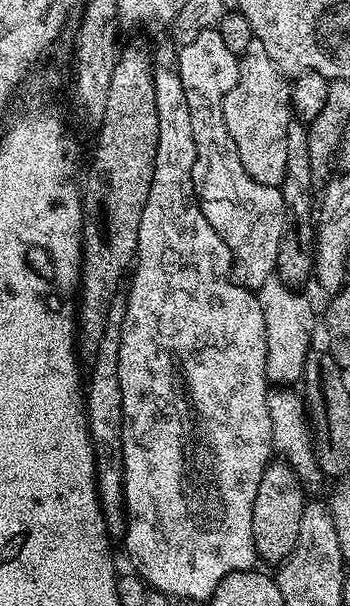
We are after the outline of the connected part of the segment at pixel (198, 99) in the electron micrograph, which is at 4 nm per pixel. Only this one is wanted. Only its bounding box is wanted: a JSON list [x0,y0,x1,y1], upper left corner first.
[179,28,285,290]

